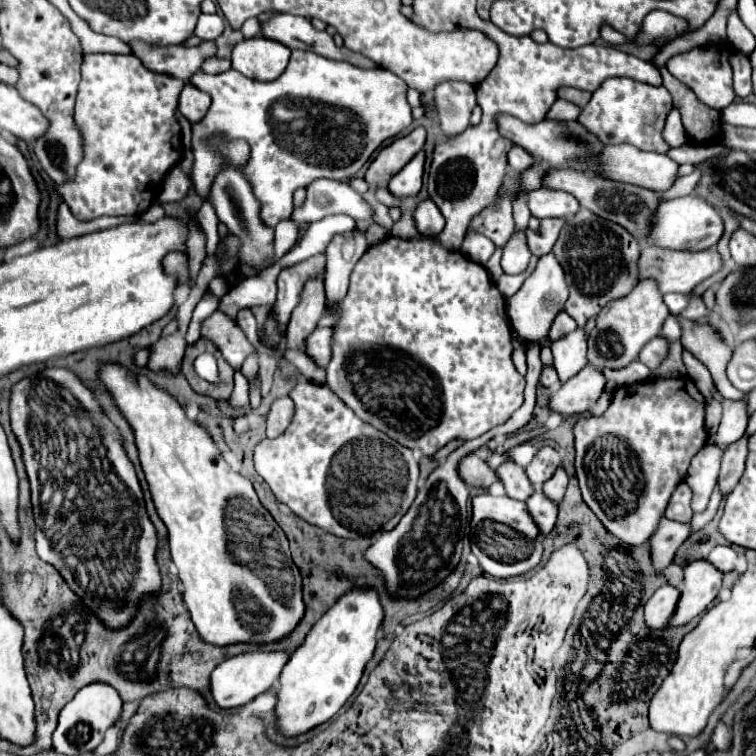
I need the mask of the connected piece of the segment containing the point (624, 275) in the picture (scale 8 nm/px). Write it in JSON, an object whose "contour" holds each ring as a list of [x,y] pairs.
{"contour":[[[579,209],[577,215],[565,219],[565,227],[555,241],[553,255],[559,259],[569,287],[565,311],[577,321],[579,327],[585,327],[591,317],[597,317],[603,305],[611,299],[621,299],[637,283],[639,243],[623,231],[621,225],[597,217],[587,209]]]}

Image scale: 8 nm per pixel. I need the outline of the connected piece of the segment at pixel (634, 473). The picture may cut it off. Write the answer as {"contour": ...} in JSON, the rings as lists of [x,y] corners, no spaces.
{"contour":[[[689,377],[643,381],[619,387],[603,417],[579,417],[575,423],[575,469],[583,501],[603,527],[623,545],[639,547],[649,541],[675,487],[685,479],[691,457],[705,445],[705,397]]]}

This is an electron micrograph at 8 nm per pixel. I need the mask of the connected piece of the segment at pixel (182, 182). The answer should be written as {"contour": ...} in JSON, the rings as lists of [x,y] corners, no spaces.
{"contour":[[[173,167],[173,169],[169,171],[165,183],[163,183],[163,191],[161,191],[161,195],[157,197],[157,203],[181,201],[181,199],[187,195],[187,191],[189,191],[191,185],[193,185],[191,175],[189,175],[189,173],[183,173],[183,169],[179,169],[179,167]]]}

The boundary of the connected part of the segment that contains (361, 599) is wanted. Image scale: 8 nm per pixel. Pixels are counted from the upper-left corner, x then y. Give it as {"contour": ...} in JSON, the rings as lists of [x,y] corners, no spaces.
{"contour":[[[353,589],[353,591],[345,593],[345,595],[343,595],[343,597],[341,597],[333,607],[331,607],[331,611],[327,611],[327,613],[317,621],[317,625],[309,631],[309,635],[307,635],[305,643],[303,643],[303,645],[293,653],[293,657],[287,661],[287,665],[283,667],[281,677],[279,677],[279,685],[281,685],[281,689],[277,691],[277,703],[275,703],[275,727],[277,727],[277,731],[279,731],[281,735],[285,735],[285,737],[297,737],[297,735],[309,733],[311,729],[315,729],[315,727],[319,727],[319,725],[327,723],[331,717],[335,717],[335,715],[337,715],[337,711],[345,705],[345,701],[347,701],[347,699],[353,695],[353,691],[357,689],[359,679],[361,679],[361,675],[363,675],[363,669],[365,669],[367,661],[373,657],[375,643],[377,643],[377,631],[379,631],[379,627],[381,627],[381,621],[383,621],[383,609],[381,609],[379,597],[377,597],[377,593],[375,593],[373,589]]]}

